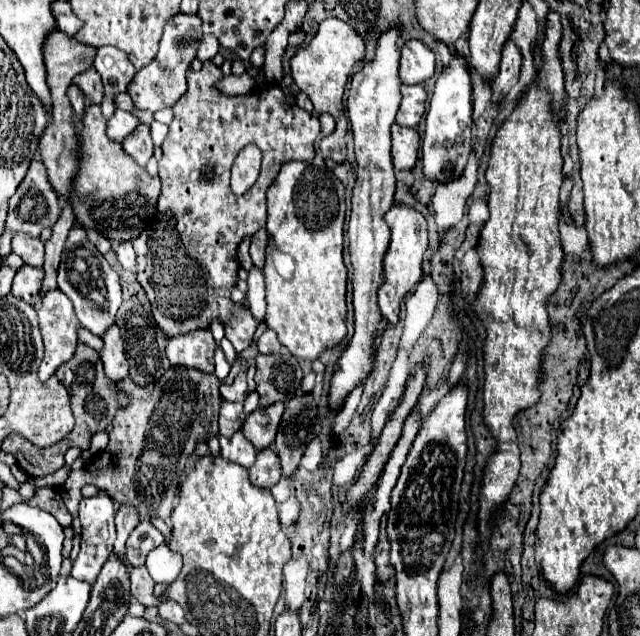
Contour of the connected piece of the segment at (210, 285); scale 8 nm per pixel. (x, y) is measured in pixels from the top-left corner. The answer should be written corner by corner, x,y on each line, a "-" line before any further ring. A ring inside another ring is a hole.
205,62
203,70
191,70
187,74
187,92
173,106
173,122
167,138
163,140
163,156
159,160
159,176
163,182
163,190
157,204
157,222
155,228
145,230
137,240
133,240
133,248
137,252
137,278
145,288
147,298
151,300
153,316
157,324
163,328
167,336
189,334
193,330
209,328
211,320
219,318
225,324
225,336
233,344
235,352
243,352
249,348
253,334
259,326
253,314
245,308
237,306
229,294
237,282
237,246
247,234
255,234
267,222
267,190
281,166
291,160
311,160
315,158
315,138
319,134
319,118
301,110
295,104
295,98
285,94
279,86
269,84
265,88
253,88
245,96
225,96
215,88
215,82
221,78
221,70
213,62
-
247,144
257,144
263,150
263,166
259,180
255,186
243,196
231,194
229,188
229,168
239,154
239,150
-
183,248
191,258
183,258

